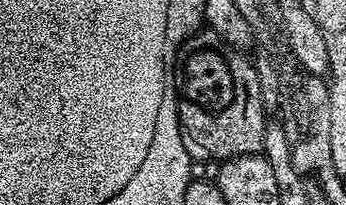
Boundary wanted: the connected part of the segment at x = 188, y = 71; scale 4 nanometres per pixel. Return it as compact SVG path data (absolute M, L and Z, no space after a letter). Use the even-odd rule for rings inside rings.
M202 28L181 43L176 54L176 117L182 124L185 137L202 150L207 150L217 160L244 157L247 154L262 154L264 132L268 115L262 106L260 81L253 61L242 55L243 51L230 46L216 31Z

